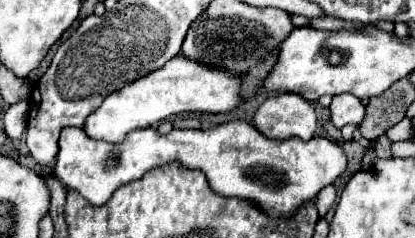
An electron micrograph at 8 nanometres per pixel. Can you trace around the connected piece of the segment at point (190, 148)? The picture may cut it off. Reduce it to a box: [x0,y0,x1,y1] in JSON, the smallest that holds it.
[53,120,347,220]

